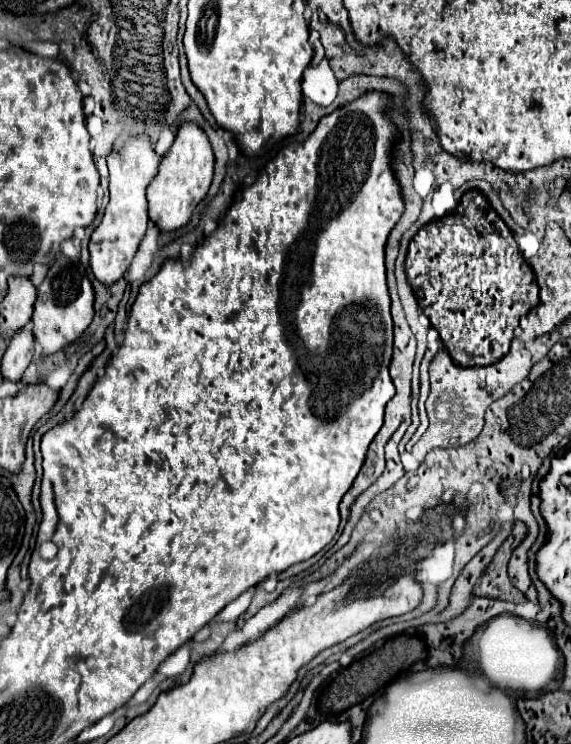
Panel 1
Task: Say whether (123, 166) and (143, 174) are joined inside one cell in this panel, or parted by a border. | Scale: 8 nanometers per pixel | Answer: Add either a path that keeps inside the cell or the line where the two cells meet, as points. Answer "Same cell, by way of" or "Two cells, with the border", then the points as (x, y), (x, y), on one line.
Same cell, by way of (131, 174)

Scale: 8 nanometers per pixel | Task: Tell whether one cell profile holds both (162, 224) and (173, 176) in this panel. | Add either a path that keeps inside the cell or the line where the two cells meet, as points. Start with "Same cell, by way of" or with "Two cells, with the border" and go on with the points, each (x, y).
Same cell, by way of (172, 201)

